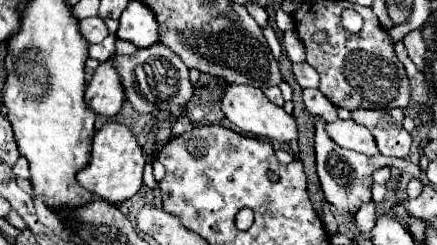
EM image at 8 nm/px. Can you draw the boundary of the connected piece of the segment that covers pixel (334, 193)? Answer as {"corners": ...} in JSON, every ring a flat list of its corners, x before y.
{"corners":[[318,119,316,121,316,139,314,139,314,149,316,149,316,167,318,167,318,177,320,185,324,191,324,197,328,203,332,203,340,213,356,213,358,207,366,201,370,201,370,187,372,187,372,171,384,165,390,165,392,159,378,155,378,157,366,157,356,151,346,151,338,147,330,135,326,135,326,121]]}

